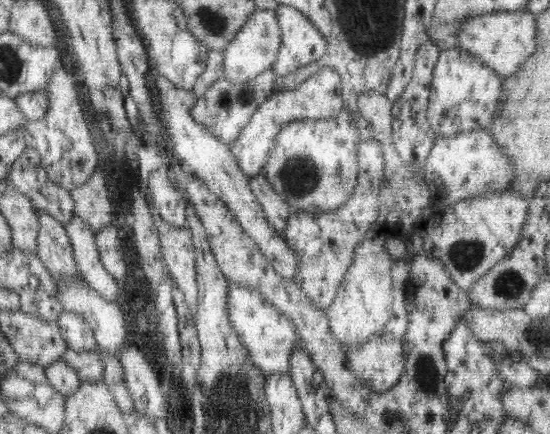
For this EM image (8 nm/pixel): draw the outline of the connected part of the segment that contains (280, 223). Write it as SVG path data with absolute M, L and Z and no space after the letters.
M263 174L250 178L250 190L257 196L270 225L285 234L286 221L291 218L289 213L292 211L287 201L271 187Z

